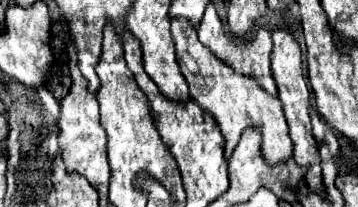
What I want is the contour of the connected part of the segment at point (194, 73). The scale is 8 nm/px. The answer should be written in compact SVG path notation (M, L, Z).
M170 18L172 24L172 38L176 44L176 58L182 70L182 76L188 82L190 96L202 106L202 110L208 110L214 114L224 138L226 138L226 158L232 154L232 148L238 144L240 134L248 126L260 126L264 134L262 152L264 158L270 164L286 162L292 158L292 140L288 136L288 124L284 118L282 102L278 96L268 94L262 90L262 86L244 74L238 74L232 70L226 62L216 58L202 42L198 42L196 28L186 18Z

